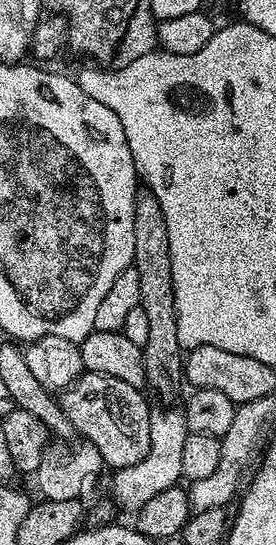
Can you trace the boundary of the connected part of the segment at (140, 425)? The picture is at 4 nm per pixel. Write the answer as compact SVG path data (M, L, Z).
M86 372L59 395L58 401L73 429L92 442L110 469L117 470L138 464L149 452L152 408L141 393L139 387L122 380Z

